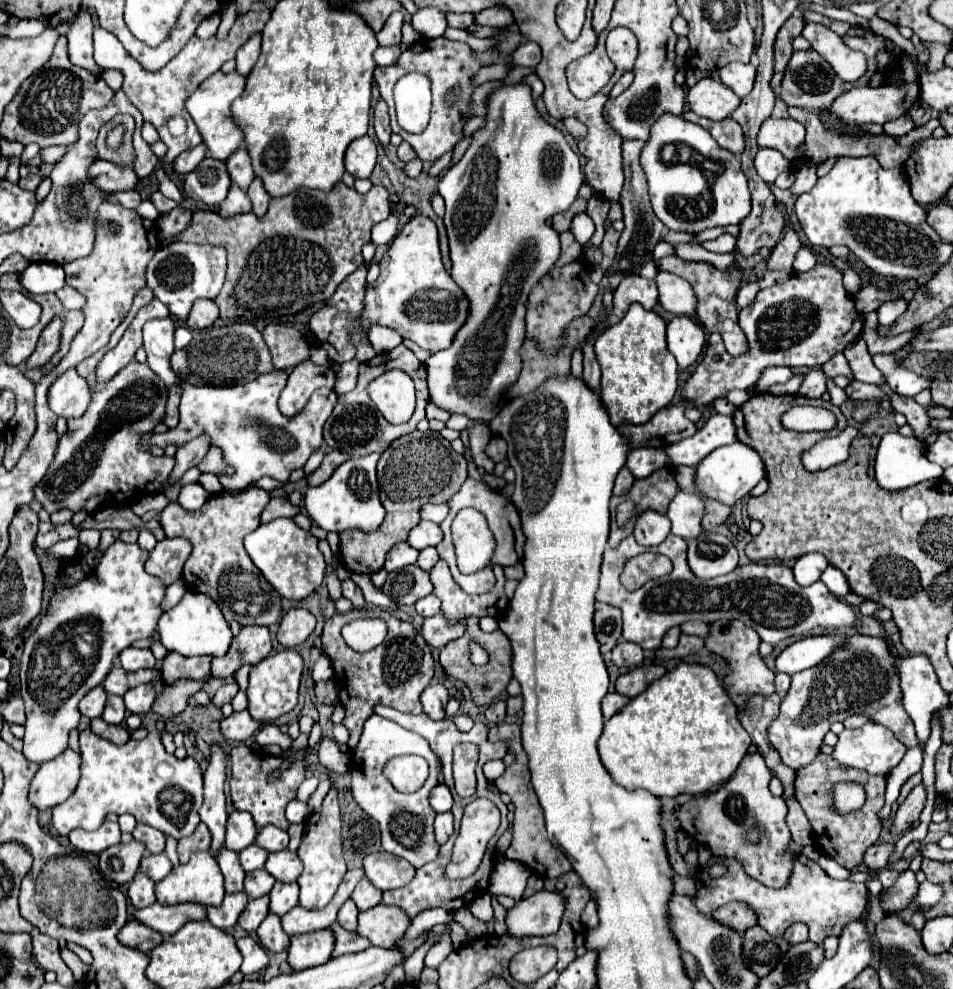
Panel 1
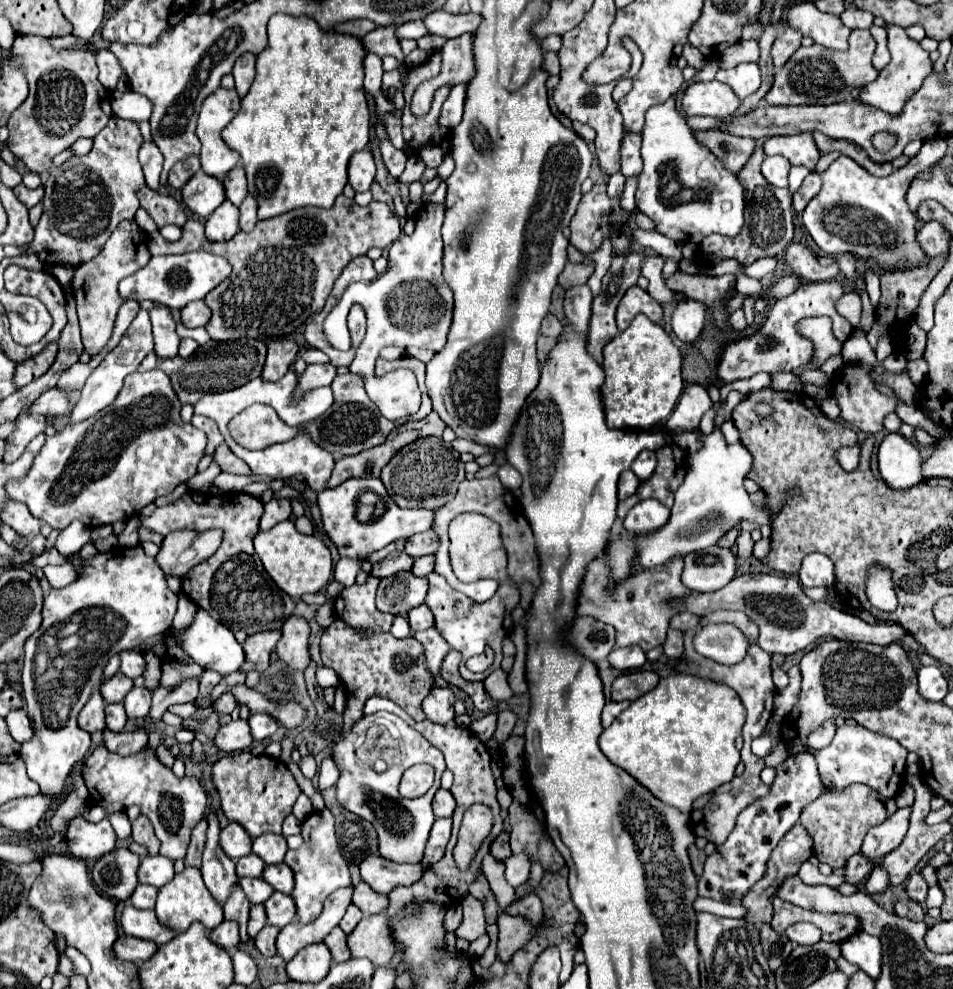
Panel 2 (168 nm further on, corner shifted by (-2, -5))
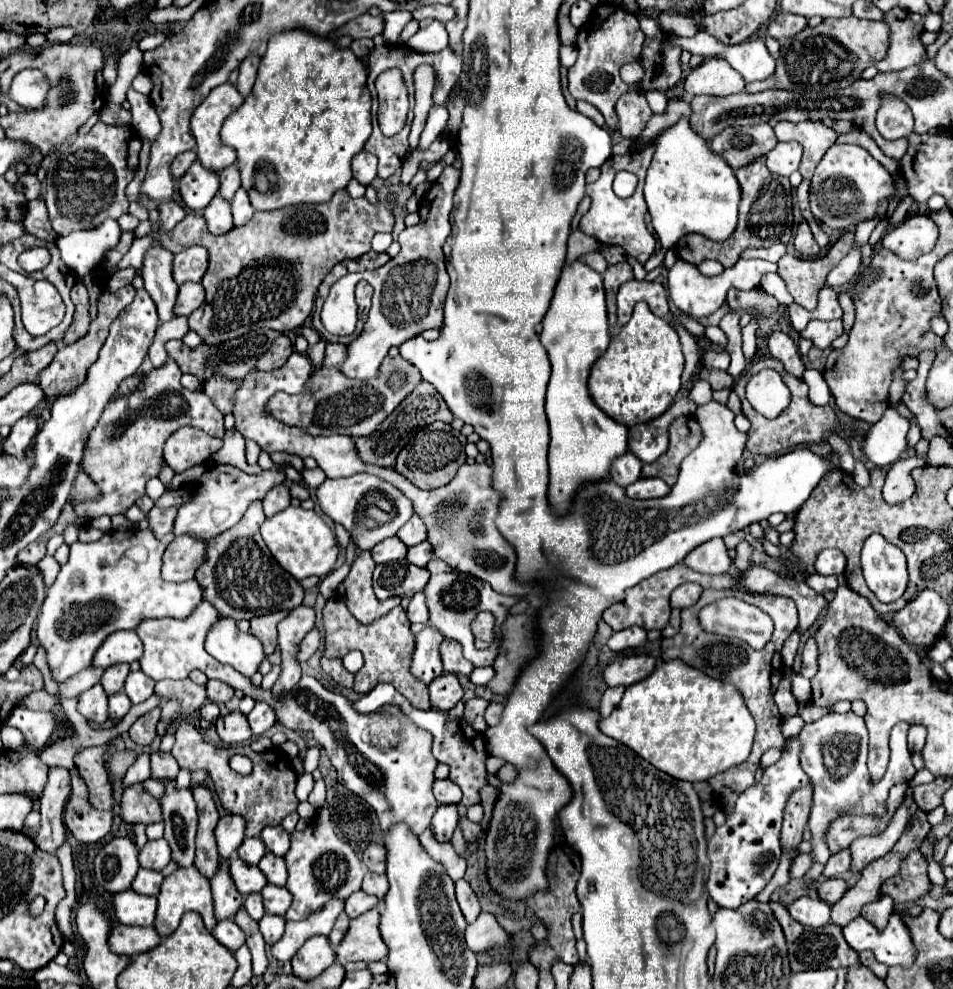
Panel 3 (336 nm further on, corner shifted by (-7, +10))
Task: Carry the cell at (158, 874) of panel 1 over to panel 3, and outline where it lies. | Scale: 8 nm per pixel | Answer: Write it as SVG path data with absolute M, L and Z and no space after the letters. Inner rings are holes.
M164 839L158 841L148 841L140 849L140 867L142 869L154 869L162 871L170 863L170 847Z

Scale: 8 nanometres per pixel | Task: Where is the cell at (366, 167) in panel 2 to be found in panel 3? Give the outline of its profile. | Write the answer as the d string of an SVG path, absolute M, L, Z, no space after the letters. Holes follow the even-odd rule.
M360 151L352 159L352 173L354 173L354 179L358 183L362 183L364 187L370 185L374 181L374 177L376 177L376 157L372 157L366 151Z

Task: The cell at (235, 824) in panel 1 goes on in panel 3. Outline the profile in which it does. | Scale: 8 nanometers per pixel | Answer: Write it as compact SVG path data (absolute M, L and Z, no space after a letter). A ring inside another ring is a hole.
M224 815L220 817L214 833L216 833L220 857L230 859L244 841L244 819L236 815Z

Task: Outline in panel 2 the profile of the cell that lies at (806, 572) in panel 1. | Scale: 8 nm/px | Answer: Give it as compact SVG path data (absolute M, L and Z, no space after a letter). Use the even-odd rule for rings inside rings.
M809 554L801 564L799 580L805 588L833 586L835 584L833 562L825 554Z

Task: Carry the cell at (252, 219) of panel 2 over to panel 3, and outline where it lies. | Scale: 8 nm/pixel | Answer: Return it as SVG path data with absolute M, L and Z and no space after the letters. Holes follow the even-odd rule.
M238 189L234 199L232 199L232 217L234 217L234 227L244 225L250 217L254 215L252 205L248 205L248 195L244 193L244 189Z

